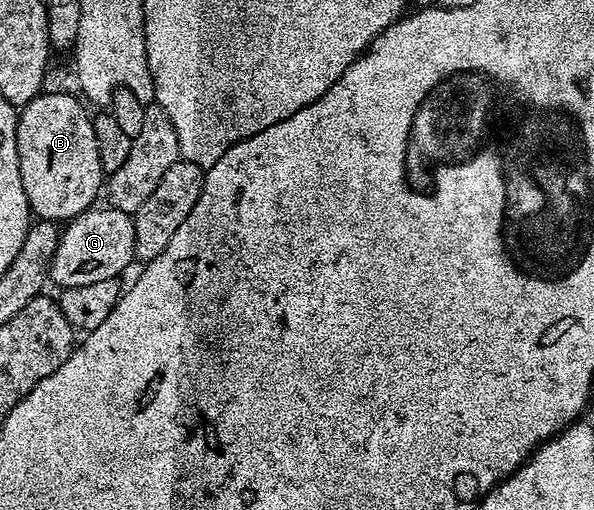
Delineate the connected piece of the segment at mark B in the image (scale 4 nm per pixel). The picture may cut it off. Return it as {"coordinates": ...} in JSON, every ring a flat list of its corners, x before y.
{"coordinates":[[48,92,36,96,28,104,19,109,16,121,16,145,18,146,18,166,22,174,22,190,26,190,28,206,33,217,41,220,51,220,53,222,67,222,73,220,78,214,82,214,86,209,93,207,97,203,96,195,101,195,102,185,105,183,106,174,102,170,102,162,98,158,98,138,94,138,94,126,92,116,78,101,72,96,67,96,64,92]]}

